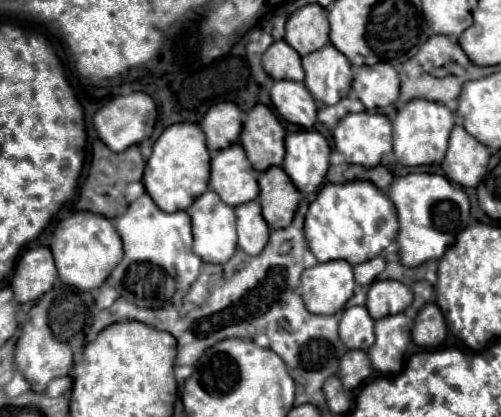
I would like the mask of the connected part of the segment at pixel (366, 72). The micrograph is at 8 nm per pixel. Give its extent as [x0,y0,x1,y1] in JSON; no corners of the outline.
[353,62,399,110]

